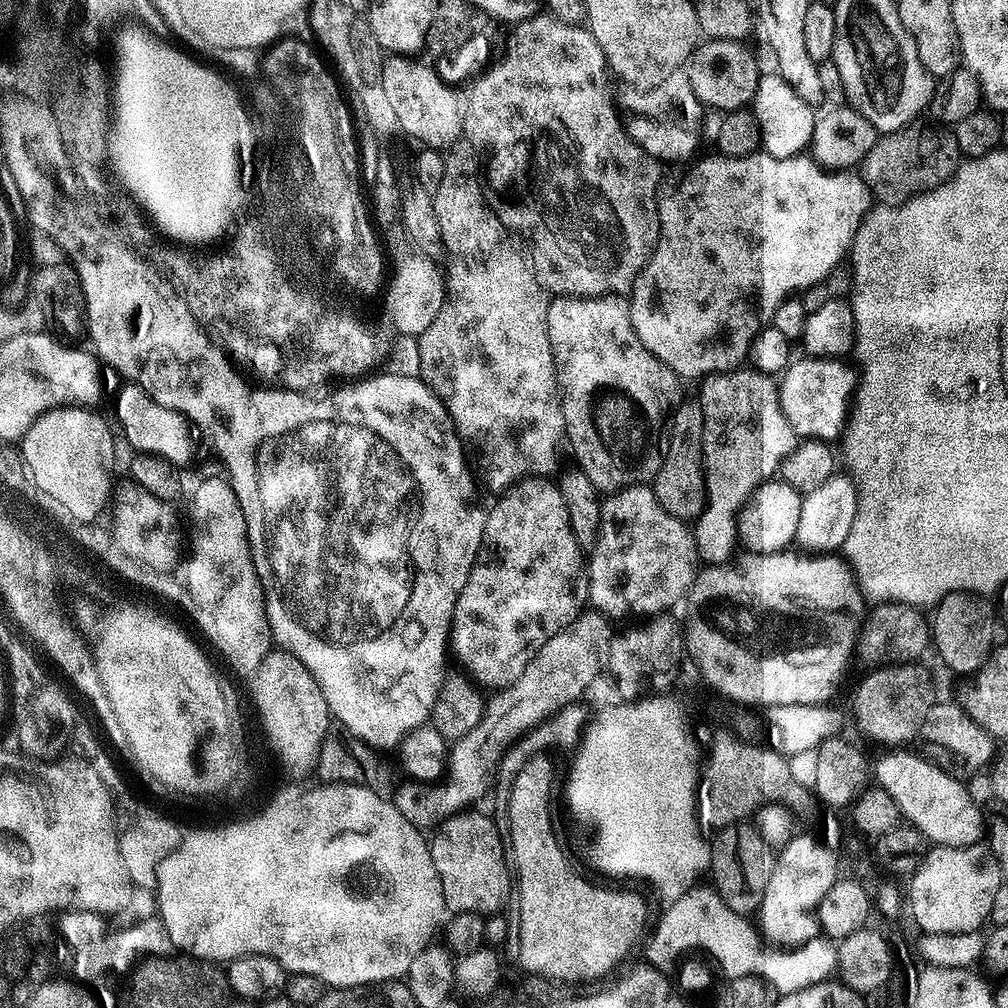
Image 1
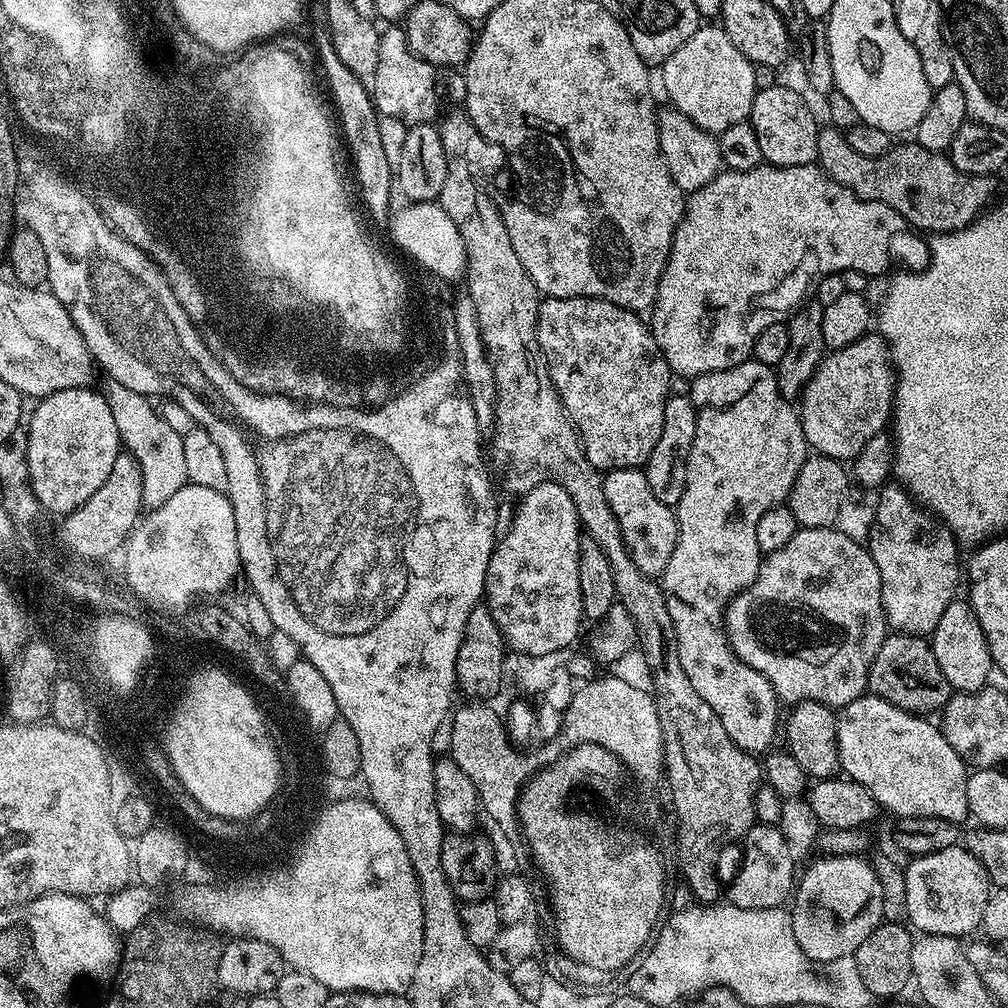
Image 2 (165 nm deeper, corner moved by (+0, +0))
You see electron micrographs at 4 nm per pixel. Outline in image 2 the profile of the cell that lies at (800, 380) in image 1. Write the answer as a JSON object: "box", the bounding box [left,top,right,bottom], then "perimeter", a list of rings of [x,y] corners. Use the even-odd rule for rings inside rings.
{"box":[798,334,894,462],"perimeter":[[[869,334],[862,337],[858,342],[854,342],[845,348],[837,348],[829,351],[824,359],[820,361],[816,367],[816,373],[810,378],[810,382],[805,386],[802,395],[798,400],[798,411],[800,414],[800,421],[802,422],[802,430],[808,439],[808,447],[813,453],[829,456],[841,462],[851,462],[866,446],[870,438],[874,438],[877,432],[885,431],[889,427],[890,417],[892,415],[892,401],[894,399],[894,369],[892,367],[892,358],[888,354],[888,345],[879,335]]]}

